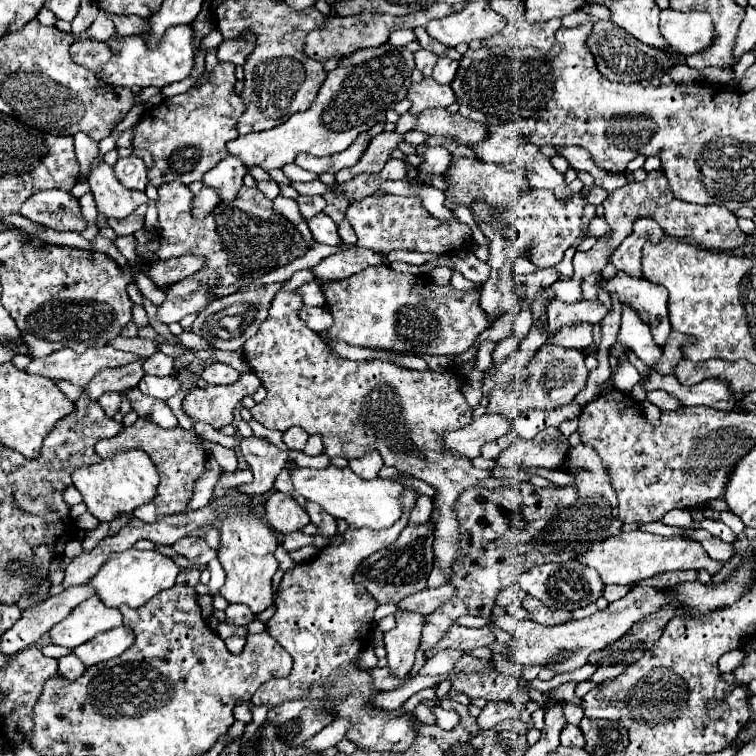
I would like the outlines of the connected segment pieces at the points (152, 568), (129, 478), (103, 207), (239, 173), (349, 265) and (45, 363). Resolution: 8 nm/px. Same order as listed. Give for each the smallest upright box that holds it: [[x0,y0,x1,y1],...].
[[87,548,179,608],[73,450,159,522],[87,160,147,218],[203,154,247,200],[313,248,383,280],[29,346,145,386]]

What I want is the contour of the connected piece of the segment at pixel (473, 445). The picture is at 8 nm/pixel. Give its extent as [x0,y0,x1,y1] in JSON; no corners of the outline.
[443,414,513,460]

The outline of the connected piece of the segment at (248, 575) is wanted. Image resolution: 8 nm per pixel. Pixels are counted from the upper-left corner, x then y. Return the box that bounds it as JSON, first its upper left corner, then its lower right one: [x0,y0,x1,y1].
[219,504,279,614]

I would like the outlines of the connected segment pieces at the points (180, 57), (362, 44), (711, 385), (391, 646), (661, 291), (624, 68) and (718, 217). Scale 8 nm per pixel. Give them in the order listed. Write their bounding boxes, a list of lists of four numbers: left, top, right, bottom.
[[103,24,195,88],[305,4,455,62],[641,370,739,410],[383,612,425,680],[597,272,673,346],[587,20,685,84],[551,170,747,304]]

